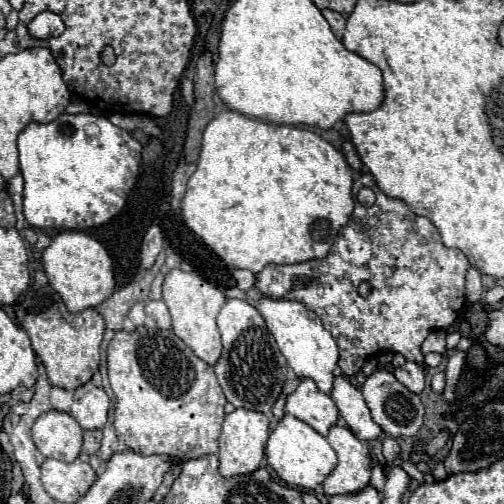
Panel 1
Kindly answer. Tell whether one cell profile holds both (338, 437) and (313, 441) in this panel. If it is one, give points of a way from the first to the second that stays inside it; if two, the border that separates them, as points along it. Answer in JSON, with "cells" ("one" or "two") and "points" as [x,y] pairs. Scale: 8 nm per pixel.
{"cells":"two","points":[[320,489],[327,476],[337,467],[338,462],[337,453],[327,442],[326,437]]}

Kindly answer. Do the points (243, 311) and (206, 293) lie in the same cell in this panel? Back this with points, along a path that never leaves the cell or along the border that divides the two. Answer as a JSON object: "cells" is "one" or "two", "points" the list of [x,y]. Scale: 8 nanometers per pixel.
{"cells":"two","points":[[214,367],[222,354],[222,340],[219,327],[217,326],[217,316],[228,299]]}

